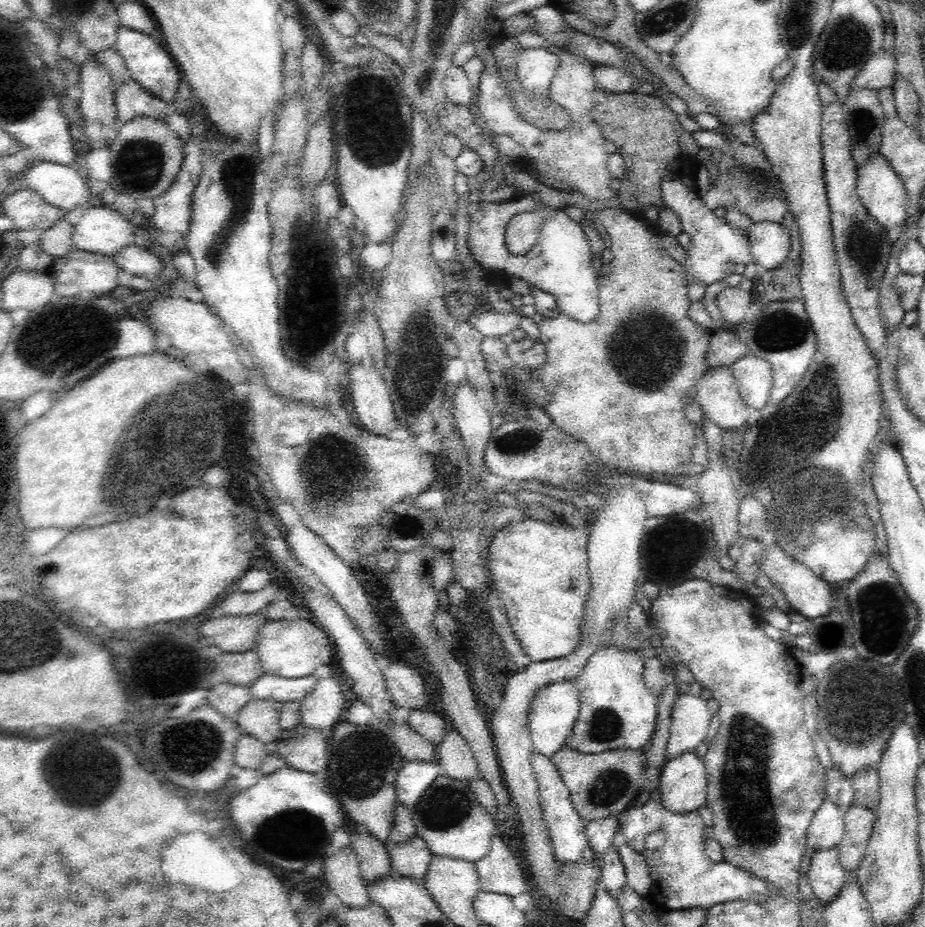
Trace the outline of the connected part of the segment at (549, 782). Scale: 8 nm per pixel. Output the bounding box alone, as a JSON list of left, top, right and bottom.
[530,752,588,862]

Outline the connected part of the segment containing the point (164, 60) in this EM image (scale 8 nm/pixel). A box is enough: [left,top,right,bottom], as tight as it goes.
[116,26,184,102]

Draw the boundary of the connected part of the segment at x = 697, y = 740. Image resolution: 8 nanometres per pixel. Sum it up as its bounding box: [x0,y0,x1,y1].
[668,694,712,760]

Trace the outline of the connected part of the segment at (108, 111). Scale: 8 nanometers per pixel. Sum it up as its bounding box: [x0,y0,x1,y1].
[80,56,118,126]

